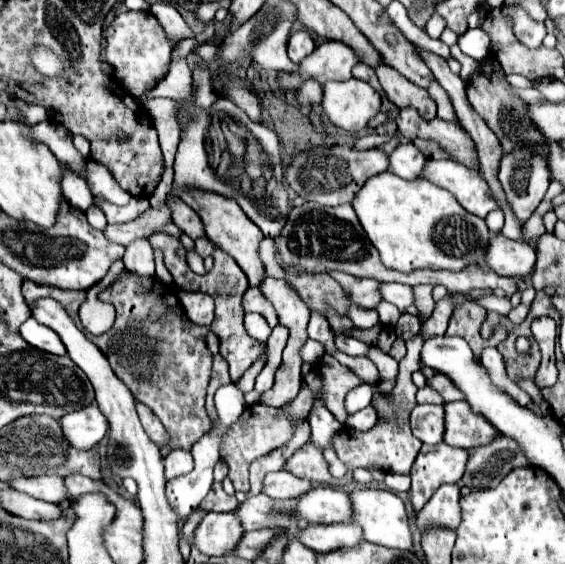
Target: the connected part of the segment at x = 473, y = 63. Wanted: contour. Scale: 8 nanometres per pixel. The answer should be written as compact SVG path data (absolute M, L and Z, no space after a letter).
M458 44L450 46L450 54L461 64L460 76L464 83L468 84L470 76L475 72L478 66L478 61L463 54L460 48L458 48Z

